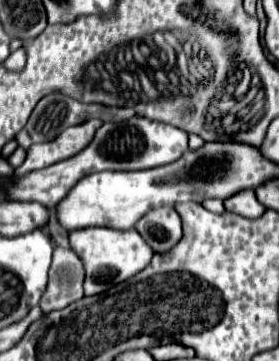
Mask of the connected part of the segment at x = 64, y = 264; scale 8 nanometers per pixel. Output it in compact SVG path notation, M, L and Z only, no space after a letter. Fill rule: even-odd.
M54 249L54 261L50 267L48 289L40 299L44 313L64 309L84 295L84 265L70 249Z

